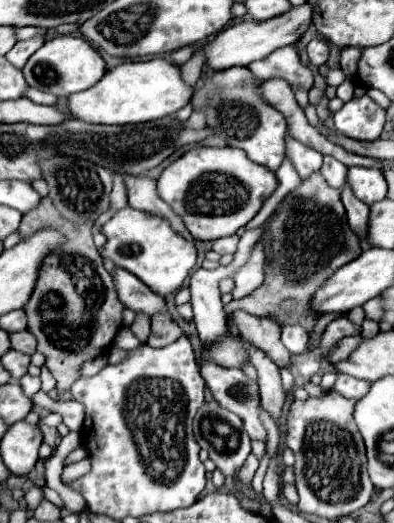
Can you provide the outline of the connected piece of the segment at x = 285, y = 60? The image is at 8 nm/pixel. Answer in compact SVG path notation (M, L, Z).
M283 46L271 52L267 58L259 62L251 62L247 68L261 82L271 80L271 78L281 78L289 82L293 90L299 90L299 88L309 90L313 86L313 74L307 66L301 64L295 46Z

